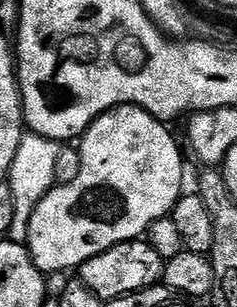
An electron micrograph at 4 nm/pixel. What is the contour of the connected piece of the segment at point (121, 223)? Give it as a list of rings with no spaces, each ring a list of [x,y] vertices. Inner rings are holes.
[[[117,106],[92,122],[77,146],[81,156],[81,172],[77,180],[52,188],[41,204],[37,204],[29,220],[25,245],[44,276],[59,274],[62,270],[74,271],[83,266],[85,260],[117,244],[142,239],[154,222],[170,215],[185,190],[183,154],[174,136],[163,126],[166,125],[160,119],[139,106]]]

